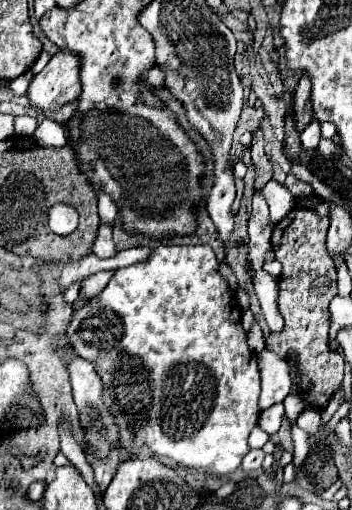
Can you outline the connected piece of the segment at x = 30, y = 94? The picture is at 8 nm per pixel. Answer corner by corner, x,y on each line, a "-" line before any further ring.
59,51
43,71
31,79
25,95
41,113
53,113
75,101
79,93
79,57
71,51

